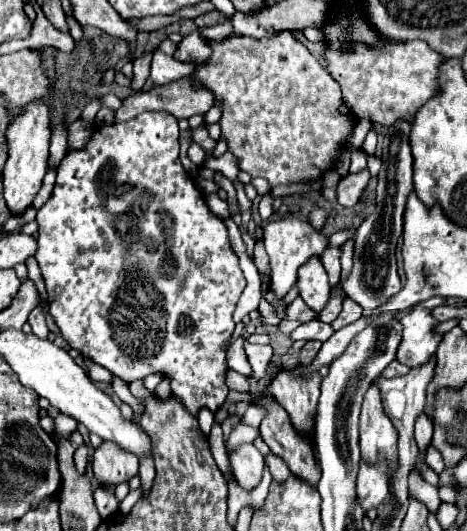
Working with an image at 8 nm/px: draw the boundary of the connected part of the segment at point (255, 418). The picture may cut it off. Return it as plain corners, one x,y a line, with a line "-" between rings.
251,405
251,407
247,409
245,417
243,417
243,423
245,423
245,425
251,425
251,427
259,427
261,421
263,421
263,417
265,417
265,409
259,407
259,405

